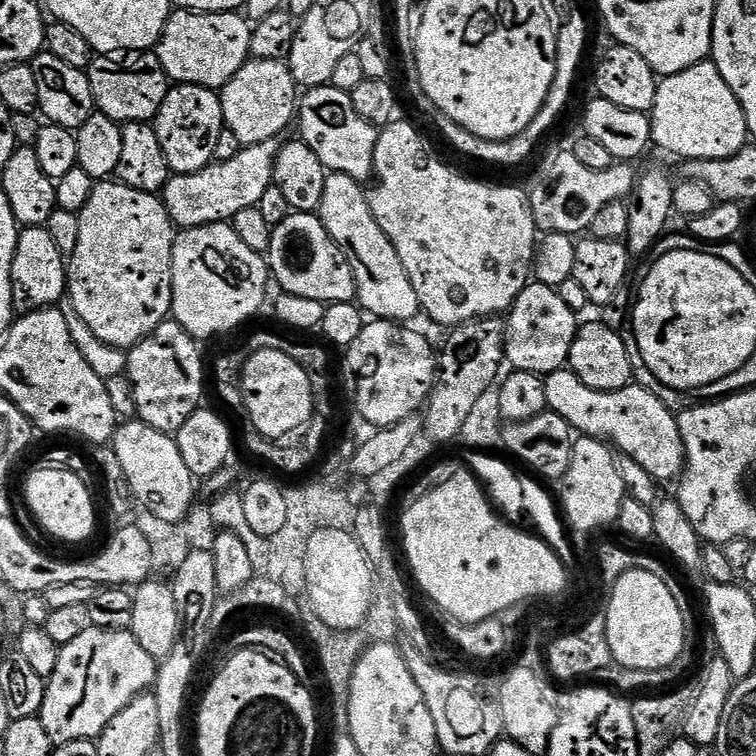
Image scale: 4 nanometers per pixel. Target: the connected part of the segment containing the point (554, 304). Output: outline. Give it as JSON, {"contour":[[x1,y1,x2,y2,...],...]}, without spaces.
{"contour":[[530,282,518,294,506,316,504,329,504,358,517,372,529,372,546,377,565,367,570,346,576,337,577,313,562,302,559,291,539,282]]}

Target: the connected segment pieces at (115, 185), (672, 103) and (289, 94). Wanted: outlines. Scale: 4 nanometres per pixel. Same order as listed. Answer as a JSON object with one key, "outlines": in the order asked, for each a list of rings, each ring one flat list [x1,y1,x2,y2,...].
{"outlines":[[[96,182,92,185,92,193,86,202,86,206,78,214,78,246,74,246,70,259,67,261,68,287,66,289,66,300,71,308,78,310,78,318,94,334,94,338,101,340,106,346,121,350,131,350,137,344,141,344,152,331,165,320,169,319,172,311,172,242,174,239,174,225,168,216,168,211,163,199,155,192,143,192,134,190,130,186,119,182]],[[711,59,690,66,673,76,665,76,657,83,654,106,650,113,652,122,652,144,672,156,681,156,684,162,702,160,725,160,749,147,750,137,746,126,746,114,742,114,742,106,738,98,734,98,734,90,726,86,726,78,718,74,718,66]],[[249,59,248,63,238,70,238,74,234,74,234,78,230,78,230,82,226,82,224,87,219,89,218,95,224,115,224,127,234,134,234,138,238,138,242,146,283,137,283,132,291,124,293,127,298,116,298,85,287,63,278,60]]]}

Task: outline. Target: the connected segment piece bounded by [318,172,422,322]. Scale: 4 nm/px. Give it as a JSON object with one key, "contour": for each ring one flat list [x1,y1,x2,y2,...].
{"contour":[[328,172,326,190,322,190,318,215,330,238,339,246,348,260,348,265,352,267,356,300,369,317,393,322,412,322,408,320,421,315,418,294,414,294,414,286,390,238,382,234,382,226,378,226,374,214,370,214,368,198,361,181,341,172]]}

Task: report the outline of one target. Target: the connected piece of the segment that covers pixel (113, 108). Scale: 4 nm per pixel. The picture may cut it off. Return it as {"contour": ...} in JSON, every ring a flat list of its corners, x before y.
{"contour":[[152,50,128,54,123,58,100,54,93,59,92,65,86,71,93,105,102,115,110,117,121,125,155,121,170,87,162,62]]}

